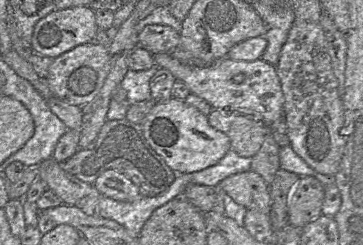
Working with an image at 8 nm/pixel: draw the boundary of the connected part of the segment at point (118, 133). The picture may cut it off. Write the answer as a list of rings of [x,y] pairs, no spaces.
[[[125,118],[107,120],[93,146],[78,149],[72,157],[62,163],[62,166],[67,173],[88,184],[94,184],[95,180],[106,170],[117,170],[137,186],[142,196],[149,197],[166,191],[178,175],[147,142],[141,125],[134,124]]]

